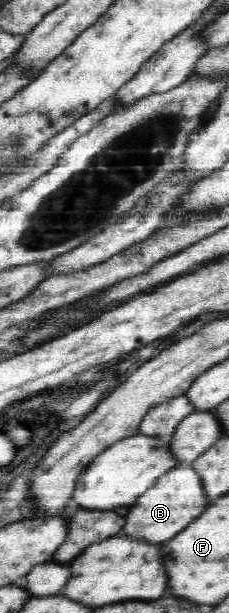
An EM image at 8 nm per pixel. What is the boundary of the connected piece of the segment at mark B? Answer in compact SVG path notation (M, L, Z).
M180 464L169 469L156 481L152 489L132 502L134 506L130 506L132 510L124 522L124 534L134 536L134 539L148 540L152 544L170 540L176 536L176 532L182 532L208 506L208 499L204 500L206 493L200 484L200 477L190 464Z

